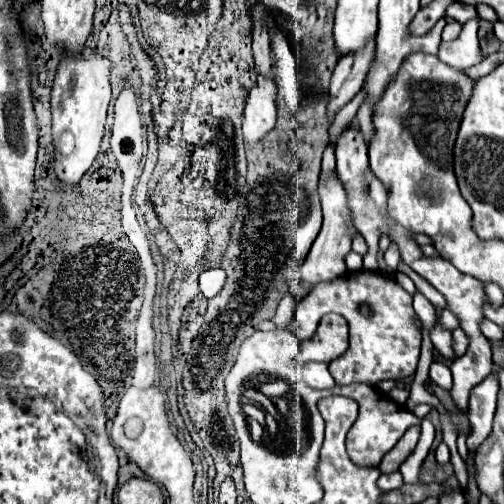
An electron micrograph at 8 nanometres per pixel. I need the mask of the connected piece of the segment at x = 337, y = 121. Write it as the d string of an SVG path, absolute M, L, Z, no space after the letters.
M363 88L355 95L353 100L351 100L347 105L345 105L335 116L332 126L329 130L329 140L328 143L336 147L337 140L340 135L349 127L353 121L359 106L363 103L365 99L365 90Z

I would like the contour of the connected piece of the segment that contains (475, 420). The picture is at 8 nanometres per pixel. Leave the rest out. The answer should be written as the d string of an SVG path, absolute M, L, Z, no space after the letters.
M495 372L491 376L487 376L479 386L475 386L471 392L469 414L467 414L467 418L471 422L471 434L467 438L467 448L471 450L471 454L475 454L475 450L481 446L481 442L487 440L487 436L493 430L497 392L499 392L499 382L497 382Z

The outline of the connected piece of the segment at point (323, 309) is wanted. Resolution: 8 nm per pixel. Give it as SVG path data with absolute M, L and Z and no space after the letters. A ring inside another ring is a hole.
M369 272L345 274L339 280L325 280L317 284L317 324L329 312L345 316L349 324L349 348L329 364L329 372L337 384L365 382L375 386L383 380L401 380L415 374L421 334L413 324L415 312L411 296L399 288L397 282L389 282L381 274ZM361 304L369 304L373 308L373 316L361 316Z

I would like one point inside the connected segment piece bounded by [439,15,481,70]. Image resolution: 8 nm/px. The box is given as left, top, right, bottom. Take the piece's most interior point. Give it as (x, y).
(464, 52)

